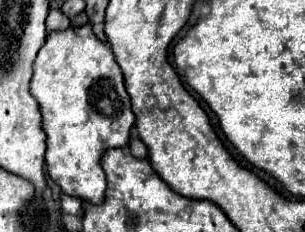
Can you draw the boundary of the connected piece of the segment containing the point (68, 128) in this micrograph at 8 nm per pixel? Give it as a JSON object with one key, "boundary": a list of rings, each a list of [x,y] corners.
{"boundary":[[[89,22],[81,28],[51,32],[33,62],[31,94],[37,98],[43,114],[43,130],[47,134],[45,164],[49,176],[65,194],[81,198],[85,202],[89,200],[91,204],[101,204],[105,200],[105,186],[107,186],[101,158],[111,148],[125,148],[129,144],[131,128],[135,124],[123,74],[113,58],[109,44],[97,40]]]}

